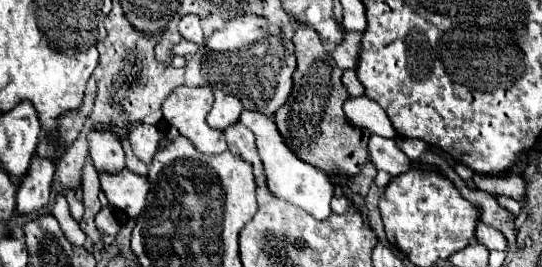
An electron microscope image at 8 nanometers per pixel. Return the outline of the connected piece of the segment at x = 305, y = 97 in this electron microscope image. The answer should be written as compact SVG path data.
M301 24L293 36L295 54L297 54L297 72L293 74L293 94L289 104L279 108L275 114L275 124L285 138L285 144L307 160L309 164L317 166L325 174L345 172L347 176L355 176L369 158L367 140L369 132L361 128L353 128L343 112L343 102L349 98L347 88L341 82L343 70L355 70L357 58L361 52L361 36L359 32L347 32L341 46L335 46L333 58L321 44L321 38L305 24Z

